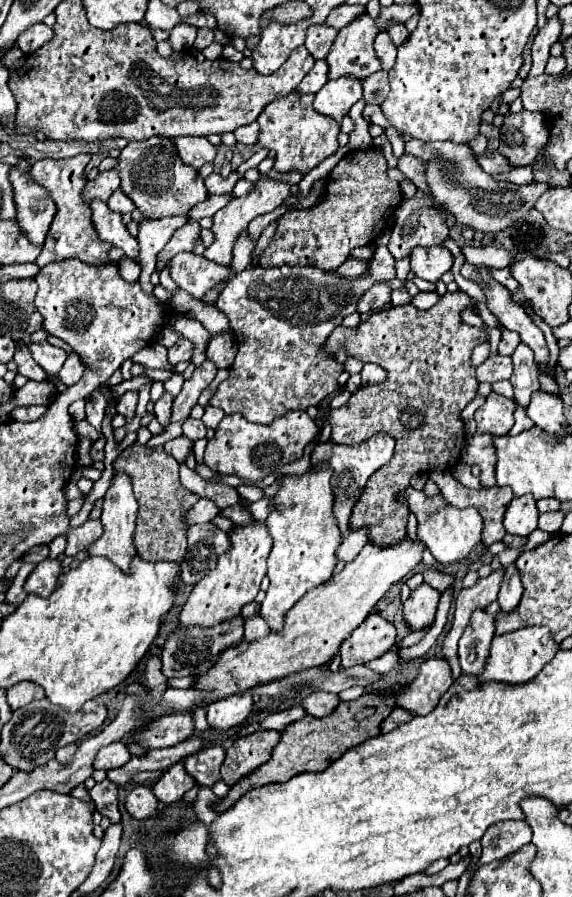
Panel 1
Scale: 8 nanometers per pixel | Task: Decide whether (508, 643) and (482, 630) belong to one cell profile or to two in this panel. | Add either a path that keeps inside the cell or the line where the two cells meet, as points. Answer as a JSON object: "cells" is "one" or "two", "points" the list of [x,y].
{"cells":"two","points":[[476,675],[481,674],[481,672],[484,670],[487,658],[489,657],[489,648],[492,639],[495,635]]}

